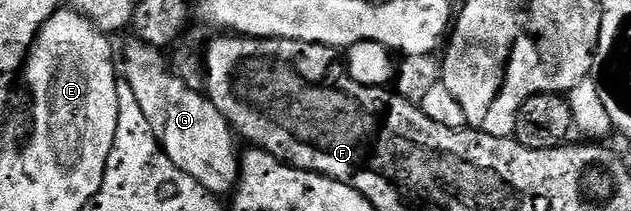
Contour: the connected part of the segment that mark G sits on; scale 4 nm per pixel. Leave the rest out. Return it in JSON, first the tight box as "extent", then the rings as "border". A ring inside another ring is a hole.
{"extent":[122,36,240,195],"border":[[[137,36],[130,38],[124,46],[124,58],[122,54],[122,78],[123,81],[130,84],[130,89],[134,91],[134,97],[138,100],[143,114],[146,115],[146,120],[150,120],[150,128],[156,139],[159,140],[161,148],[166,152],[166,156],[170,156],[170,160],[174,160],[174,164],[178,168],[182,168],[182,172],[186,172],[186,176],[198,180],[198,184],[202,184],[202,188],[206,188],[211,194],[231,195],[240,180],[238,150],[236,154],[238,138],[232,127],[228,125],[222,112],[218,112],[218,108],[214,108],[207,93],[190,88],[174,73],[169,59],[165,55],[163,58],[160,55],[163,53],[157,47],[151,46]]]}

